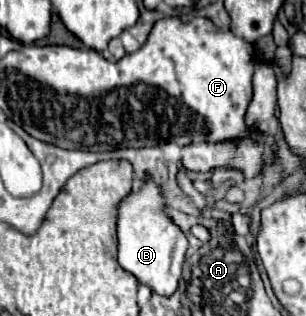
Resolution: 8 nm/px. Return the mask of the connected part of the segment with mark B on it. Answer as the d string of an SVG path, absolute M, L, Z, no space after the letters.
M150 178L146 184L138 186L138 190L134 190L120 202L118 262L126 272L134 274L140 284L146 284L150 290L162 296L170 296L178 288L186 248L188 248L186 236L164 214L164 200L160 196L160 188Z

